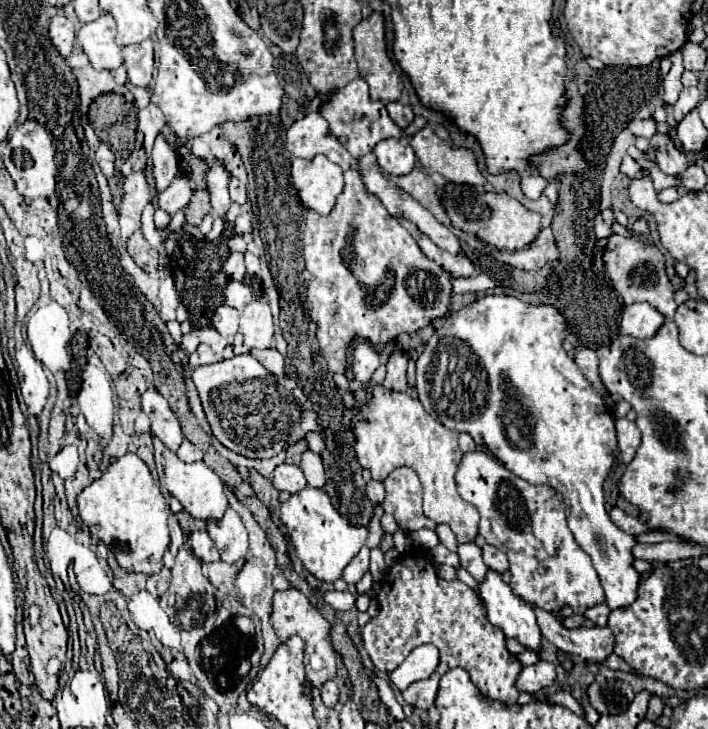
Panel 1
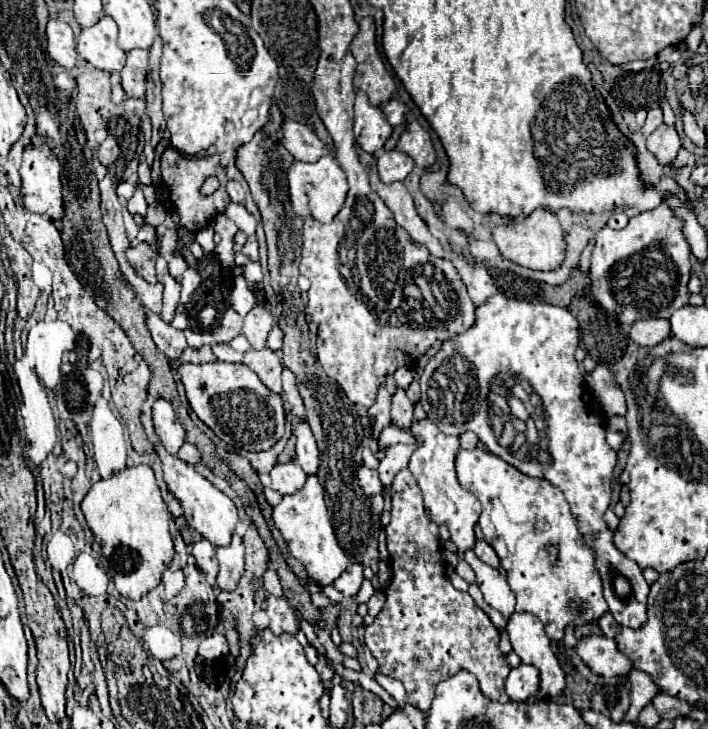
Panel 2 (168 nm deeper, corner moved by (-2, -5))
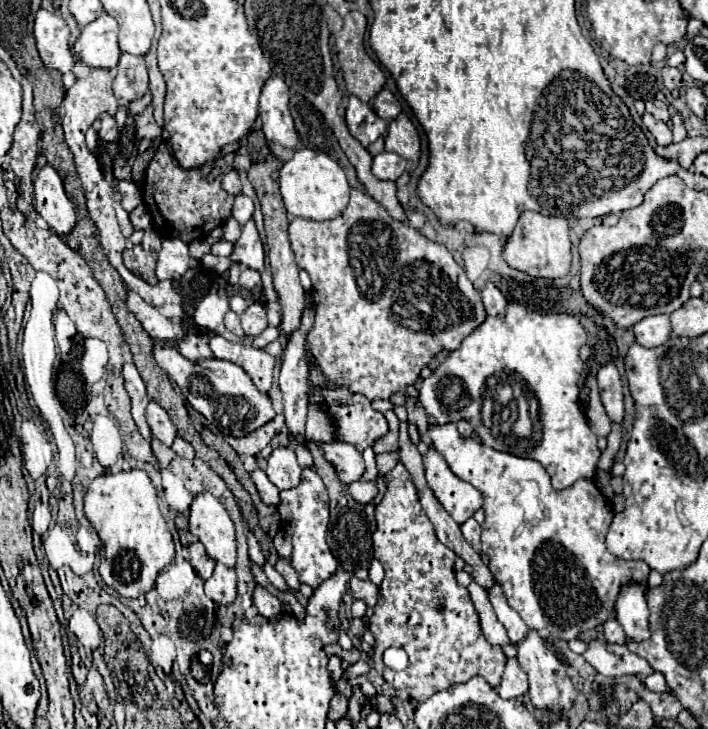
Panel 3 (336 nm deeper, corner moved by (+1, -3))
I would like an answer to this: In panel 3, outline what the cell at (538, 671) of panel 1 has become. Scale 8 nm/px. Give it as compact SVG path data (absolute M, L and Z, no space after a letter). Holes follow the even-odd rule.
M510 658L506 662L504 674L502 674L502 684L498 694L502 698L520 698L528 692L528 678L524 676L524 670L520 668L516 658Z

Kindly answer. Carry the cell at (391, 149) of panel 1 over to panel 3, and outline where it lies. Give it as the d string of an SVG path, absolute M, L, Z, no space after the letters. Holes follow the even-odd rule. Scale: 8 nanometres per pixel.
M382 152L374 156L372 172L380 180L396 180L406 170L406 160L394 152Z

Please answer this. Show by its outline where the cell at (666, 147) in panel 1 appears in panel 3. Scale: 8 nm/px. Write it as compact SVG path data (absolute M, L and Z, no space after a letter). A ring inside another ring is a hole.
M644 114L642 116L642 120L644 120L644 126L650 130L650 134L656 138L656 144L658 146L668 146L668 144L672 144L672 130L664 124L664 122L660 122L660 120L656 120L652 114Z

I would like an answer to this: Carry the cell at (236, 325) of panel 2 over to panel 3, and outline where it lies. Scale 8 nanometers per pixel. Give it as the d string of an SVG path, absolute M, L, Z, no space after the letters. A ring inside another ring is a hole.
M228 312L226 314L226 318L224 318L224 322L226 322L226 328L230 330L230 332L234 332L234 334L238 334L238 336L242 336L244 332L242 332L242 328L240 328L240 316L236 314L236 312Z

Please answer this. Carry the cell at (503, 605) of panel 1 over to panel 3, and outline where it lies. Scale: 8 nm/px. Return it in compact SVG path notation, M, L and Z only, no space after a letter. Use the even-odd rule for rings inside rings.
M530 630L526 634L524 640L520 640L520 644L516 644L518 650L518 662L522 666L522 670L528 674L528 682L530 682L530 700L536 708L550 708L550 710L558 710L564 712L572 706L572 700L576 696L574 684L570 682L564 664L556 658L556 654L552 650L546 648L546 642L538 636L536 630Z

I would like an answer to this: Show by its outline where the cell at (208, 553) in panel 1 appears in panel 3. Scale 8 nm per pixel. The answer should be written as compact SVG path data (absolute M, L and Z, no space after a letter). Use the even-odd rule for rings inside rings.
M200 542L190 544L188 546L188 554L190 554L190 564L198 572L198 576L208 580L212 576L212 572L214 572L214 560L206 554L204 546Z

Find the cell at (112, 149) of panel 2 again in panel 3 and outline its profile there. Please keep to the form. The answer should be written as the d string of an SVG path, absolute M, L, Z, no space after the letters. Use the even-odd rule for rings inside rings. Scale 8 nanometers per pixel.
M102 114L98 136L100 136L102 142L116 142L116 140L118 140L118 126L116 126L114 116L110 116L110 114Z

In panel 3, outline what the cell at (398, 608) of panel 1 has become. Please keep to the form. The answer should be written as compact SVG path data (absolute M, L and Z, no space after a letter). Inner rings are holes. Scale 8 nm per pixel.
M398 462L384 476L384 482L386 482L388 490L384 494L384 500L376 506L376 532L372 536L374 556L382 562L382 566L386 570L384 582L380 584L378 604L374 606L374 614L368 618L368 626L376 640L374 658L372 658L374 668L390 686L406 692L410 698L418 700L420 704L424 700L428 700L432 694L436 694L438 690L446 690L448 686L466 682L474 674L482 676L492 688L498 688L502 672L504 672L506 656L500 646L492 646L486 642L486 638L480 630L478 612L470 600L468 590L456 584L456 578L454 578L456 554L438 542L432 522L428 520L428 516L424 516L424 510L420 508L416 488L414 488L412 478L408 476L408 470L404 468L404 464ZM390 646L398 646L398 648L406 650L406 654L410 658L410 664L406 670L394 672L384 666L382 654Z

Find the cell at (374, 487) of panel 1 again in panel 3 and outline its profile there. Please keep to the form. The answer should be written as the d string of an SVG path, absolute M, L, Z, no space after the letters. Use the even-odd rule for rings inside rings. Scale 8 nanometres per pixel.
M332 442L332 444L322 444L324 456L326 460L330 460L336 466L338 478L344 484L350 482L358 482L364 476L364 458L362 452L356 452L356 448L352 448L352 444L344 444L344 442Z

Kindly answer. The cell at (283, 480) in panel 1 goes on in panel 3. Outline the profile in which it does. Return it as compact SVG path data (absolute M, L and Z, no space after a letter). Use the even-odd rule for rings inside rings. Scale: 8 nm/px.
M292 446L286 448L276 448L270 458L268 458L268 468L266 476L268 480L278 488L278 490L288 490L294 488L300 482L302 468L296 462Z

